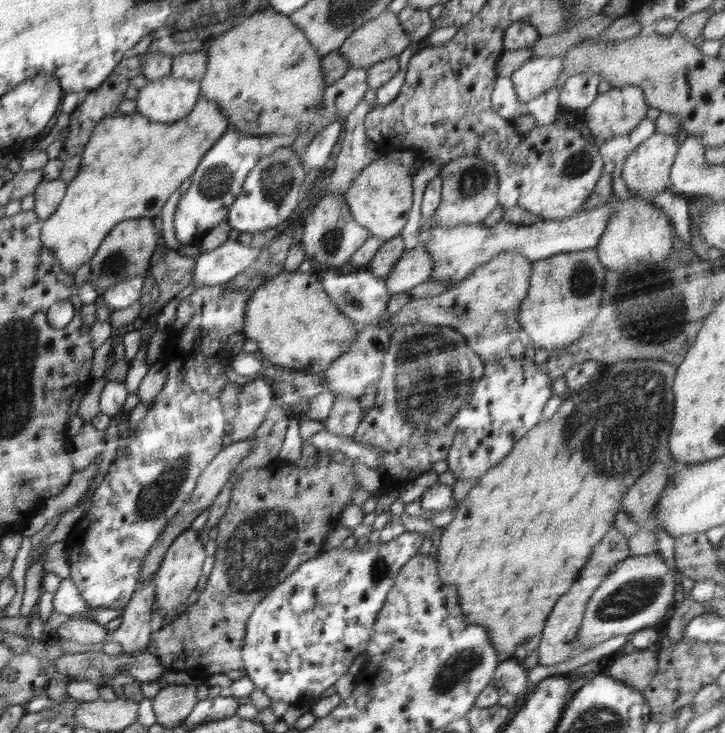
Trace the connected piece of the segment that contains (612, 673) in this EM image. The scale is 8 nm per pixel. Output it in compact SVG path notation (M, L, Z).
M636 649L632 653L617 655L608 668L607 676L624 682L626 686L641 690L650 684L657 673L657 653L649 649Z

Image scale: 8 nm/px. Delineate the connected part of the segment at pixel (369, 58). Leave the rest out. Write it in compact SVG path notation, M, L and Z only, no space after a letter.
M385 8L376 18L362 23L346 38L338 51L350 61L350 68L369 69L377 62L397 57L411 43L397 14Z

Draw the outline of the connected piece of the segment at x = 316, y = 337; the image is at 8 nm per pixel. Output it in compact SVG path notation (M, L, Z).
M283 269L270 282L266 282L264 286L251 292L246 308L243 335L246 339L258 342L258 353L266 362L276 364L279 368L302 371L310 375L322 376L330 364L341 358L357 342L359 328L362 328L361 325L342 314L338 305L324 291L322 283L313 271L302 273L297 270L288 272Z

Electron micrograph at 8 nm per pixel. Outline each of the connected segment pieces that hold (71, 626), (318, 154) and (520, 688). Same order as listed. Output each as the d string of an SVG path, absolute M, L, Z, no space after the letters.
M70 618L67 622L60 624L56 632L62 640L71 640L79 645L98 644L110 634L106 625L82 618Z
M336 121L325 126L321 132L314 136L306 148L306 152L301 156L302 166L304 166L306 174L310 170L324 168L324 164L330 160L330 154L332 154L332 150L334 150L341 134L342 126L340 122Z
M505 660L496 666L491 682L501 691L500 705L517 704L530 692L528 673L517 661Z

